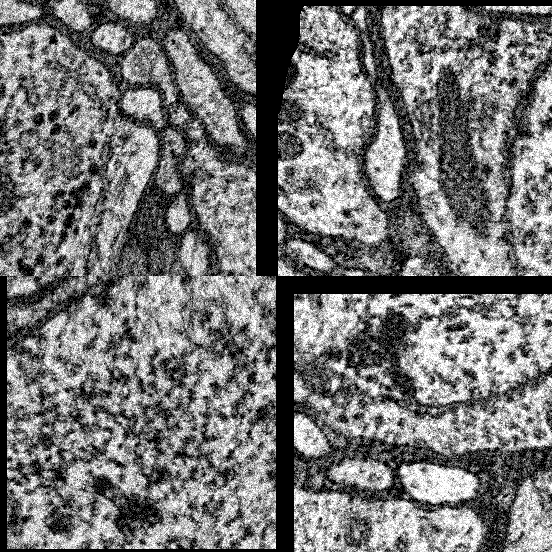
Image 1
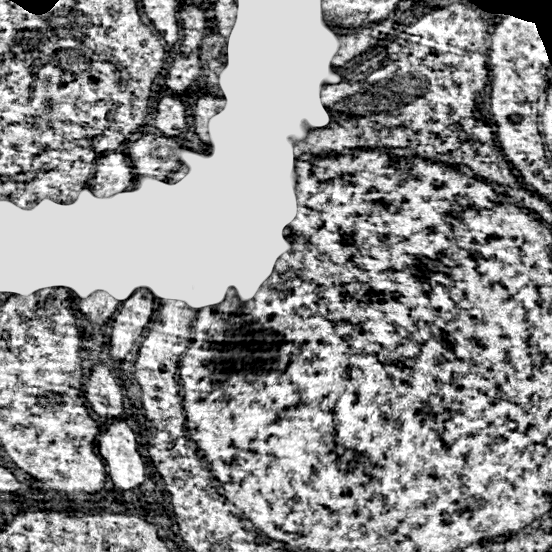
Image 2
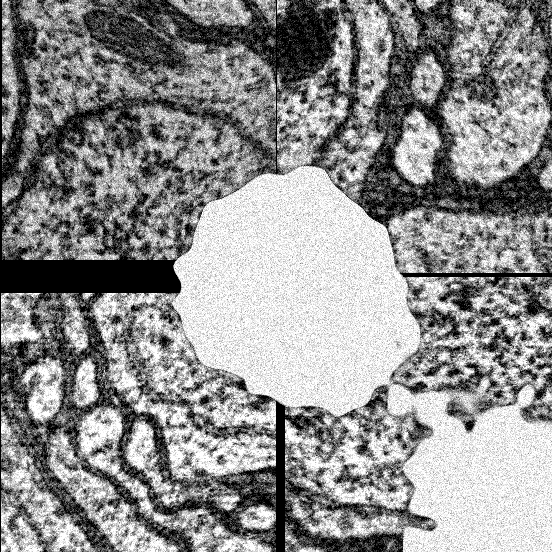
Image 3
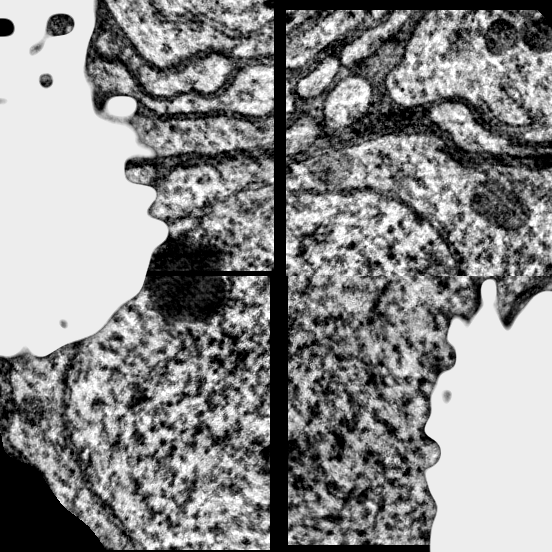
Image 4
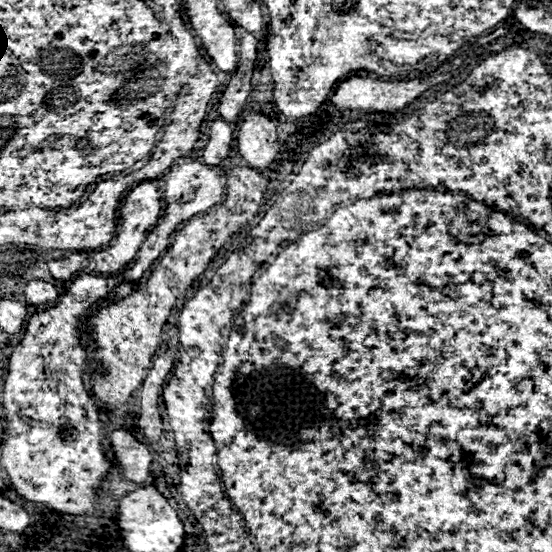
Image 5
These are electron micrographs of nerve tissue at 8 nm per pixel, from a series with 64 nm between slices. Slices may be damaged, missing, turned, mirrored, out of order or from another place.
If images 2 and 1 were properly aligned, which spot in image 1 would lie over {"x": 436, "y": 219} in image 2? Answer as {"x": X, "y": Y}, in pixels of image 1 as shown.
{"x": 37, "y": 389}

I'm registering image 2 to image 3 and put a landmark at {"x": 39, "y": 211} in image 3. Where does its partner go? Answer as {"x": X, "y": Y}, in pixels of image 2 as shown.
{"x": 522, "y": 230}

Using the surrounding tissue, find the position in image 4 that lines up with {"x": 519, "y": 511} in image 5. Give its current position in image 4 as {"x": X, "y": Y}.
{"x": 307, "y": 517}

